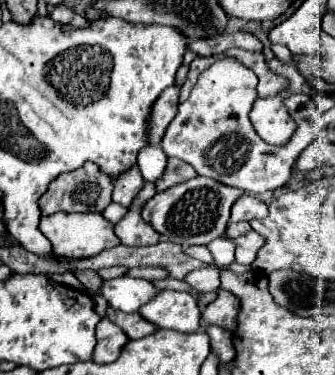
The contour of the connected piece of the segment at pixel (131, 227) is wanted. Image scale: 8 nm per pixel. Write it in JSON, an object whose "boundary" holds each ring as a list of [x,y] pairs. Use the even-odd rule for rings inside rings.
{"boundary":[[[144,182],[144,188],[134,198],[134,204],[128,206],[124,218],[116,224],[116,236],[122,244],[128,246],[150,246],[160,242],[160,234],[142,218],[142,206],[156,194],[156,186],[152,182]]]}

